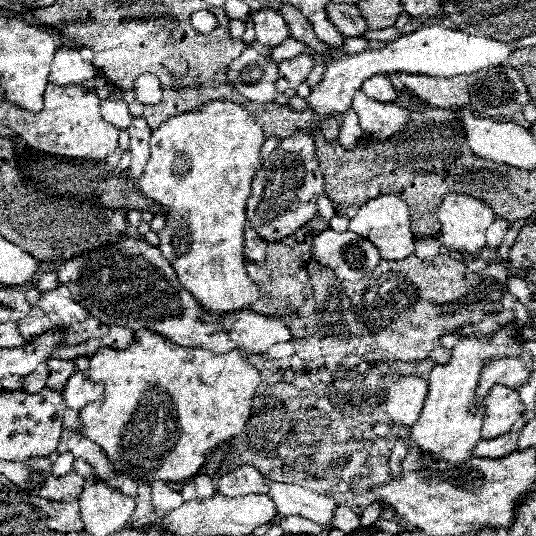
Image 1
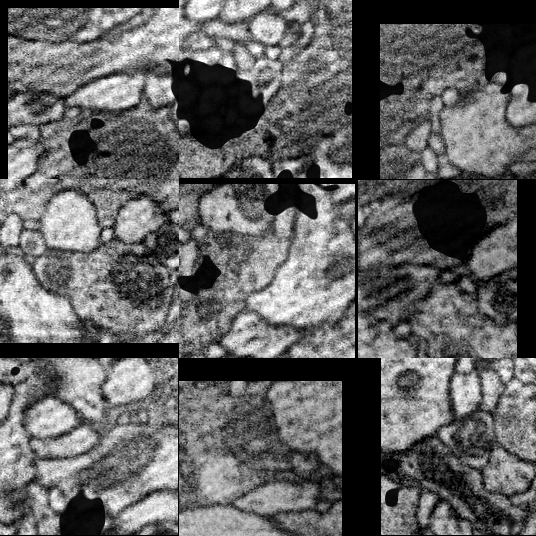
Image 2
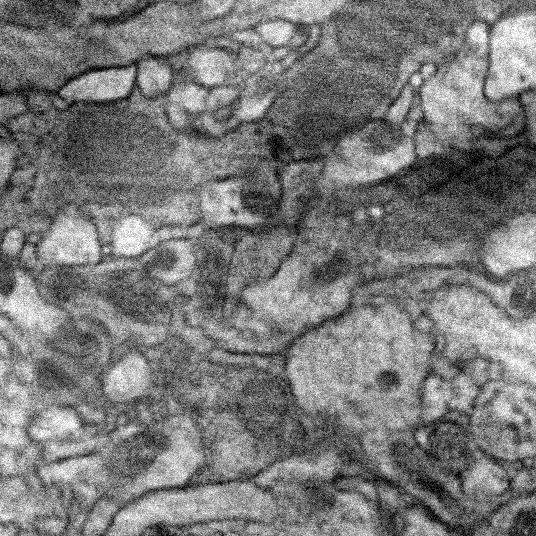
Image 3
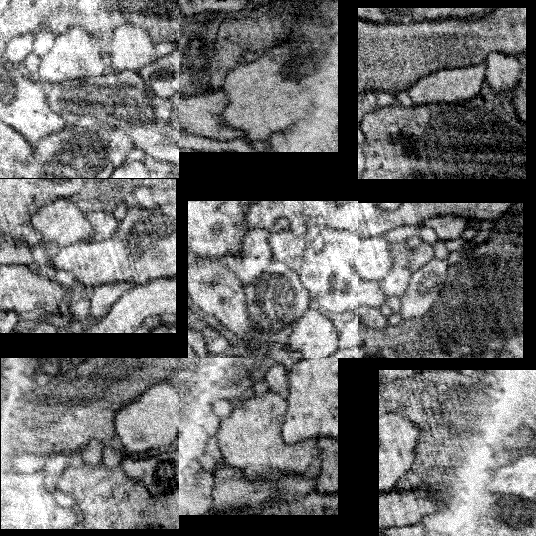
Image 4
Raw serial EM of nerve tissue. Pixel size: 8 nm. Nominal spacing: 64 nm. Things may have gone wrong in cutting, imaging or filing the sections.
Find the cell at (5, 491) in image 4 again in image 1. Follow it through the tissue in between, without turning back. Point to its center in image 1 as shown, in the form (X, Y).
(164, 407)

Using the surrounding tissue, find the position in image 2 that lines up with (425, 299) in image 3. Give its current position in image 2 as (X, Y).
(406, 300)

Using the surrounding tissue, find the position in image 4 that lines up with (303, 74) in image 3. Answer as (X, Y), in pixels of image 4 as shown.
(471, 268)

